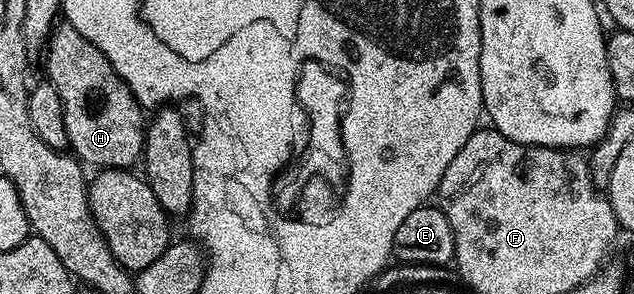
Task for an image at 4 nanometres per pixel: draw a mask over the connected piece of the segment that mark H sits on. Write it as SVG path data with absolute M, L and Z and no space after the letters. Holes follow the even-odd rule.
M64 21L53 28L48 43L43 48L45 55L44 78L59 93L63 105L63 125L67 129L72 154L82 164L106 168L132 168L132 163L142 158L145 149L146 116L141 116L143 107L134 97L131 89L118 79L112 69L106 75L96 75L93 67L109 67L107 57ZM93 83L101 104L93 111Z

